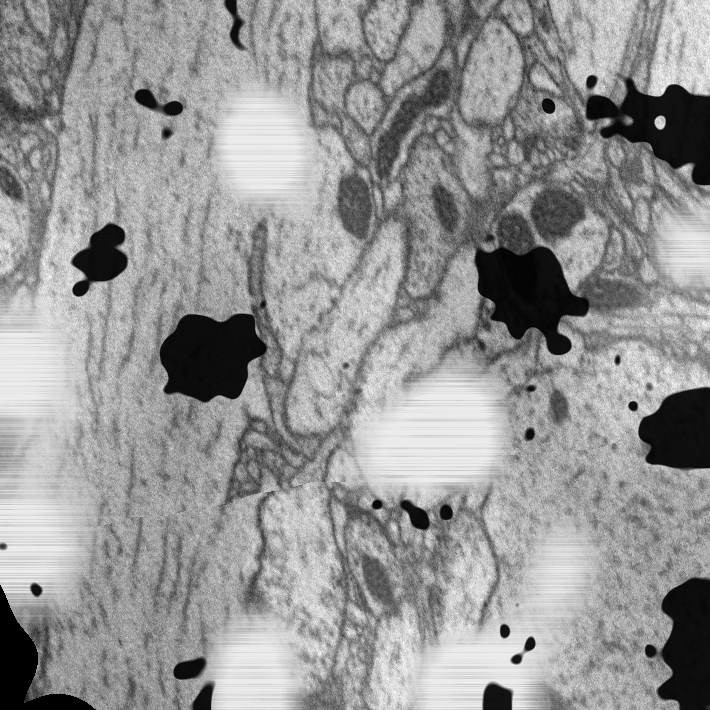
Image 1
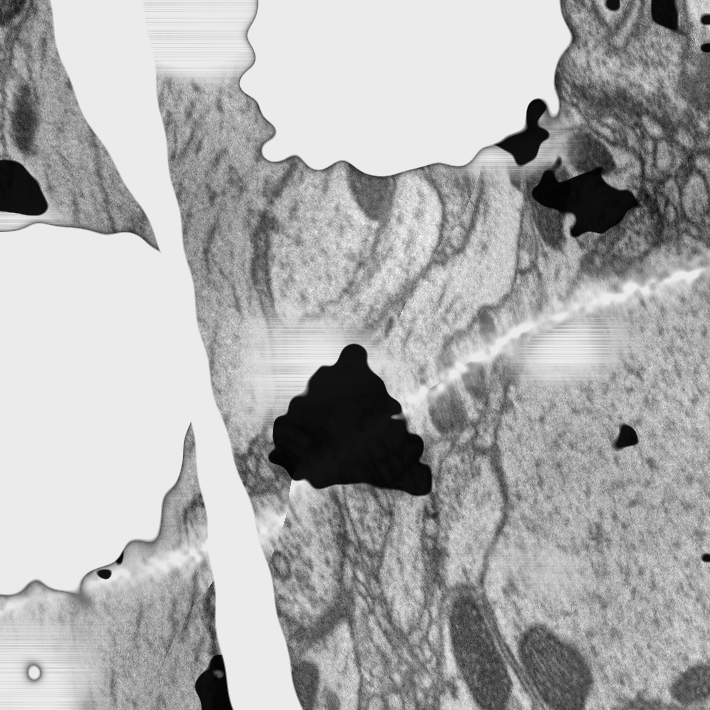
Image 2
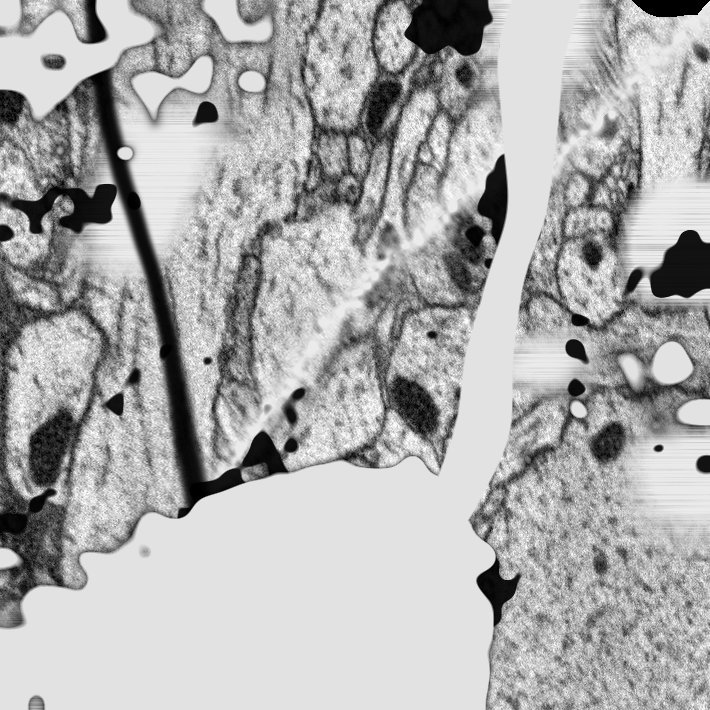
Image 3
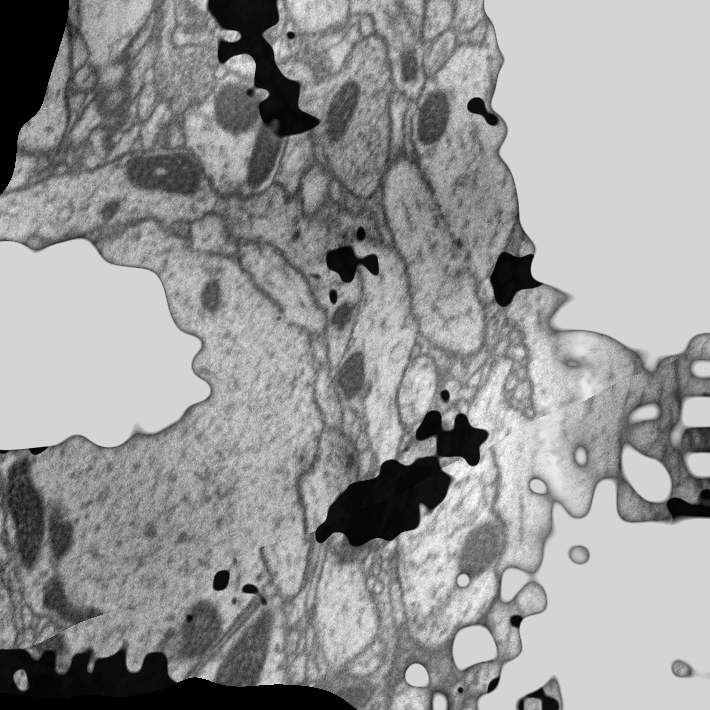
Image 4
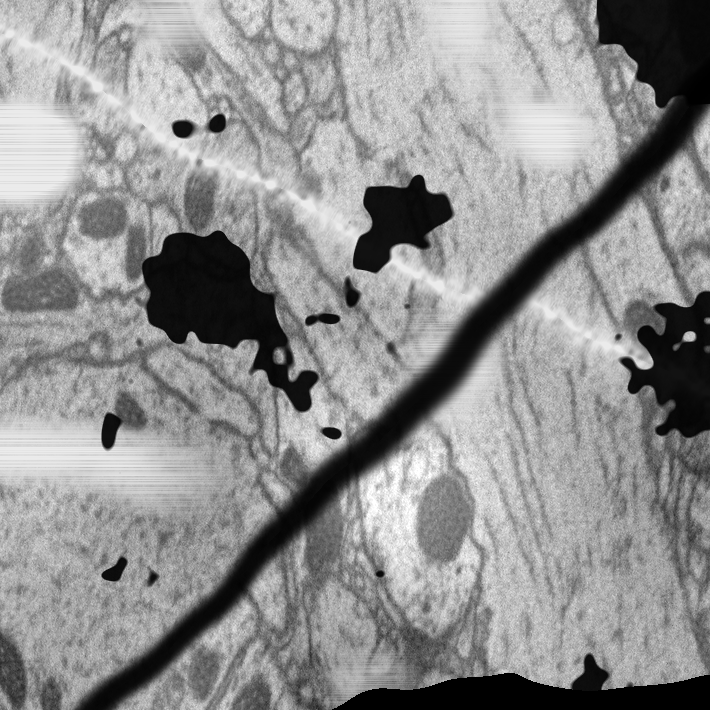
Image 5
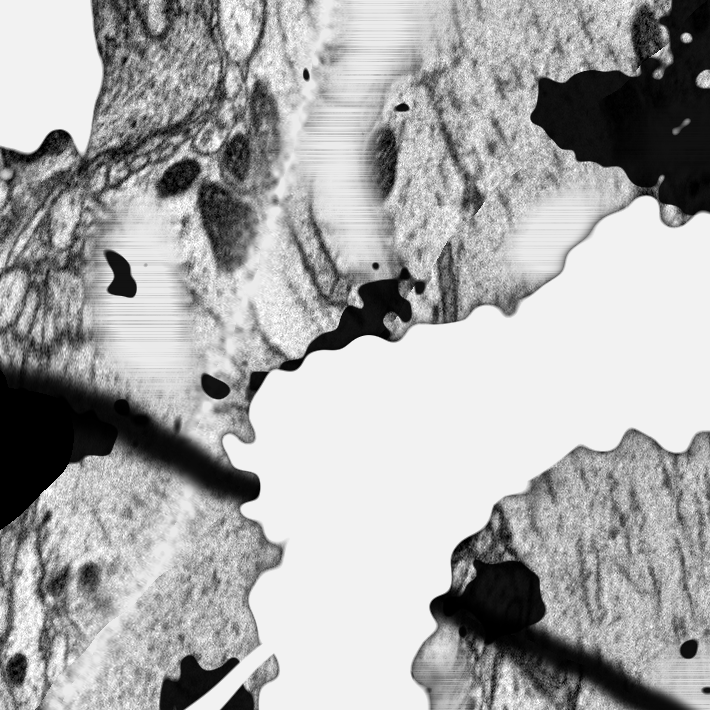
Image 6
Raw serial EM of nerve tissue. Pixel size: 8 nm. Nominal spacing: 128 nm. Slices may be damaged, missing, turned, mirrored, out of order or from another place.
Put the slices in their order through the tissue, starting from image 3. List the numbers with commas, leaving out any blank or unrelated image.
3, 5, 4, 1, 2, 6

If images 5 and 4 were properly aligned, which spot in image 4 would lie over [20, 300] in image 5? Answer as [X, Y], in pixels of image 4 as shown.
[135, 180]

